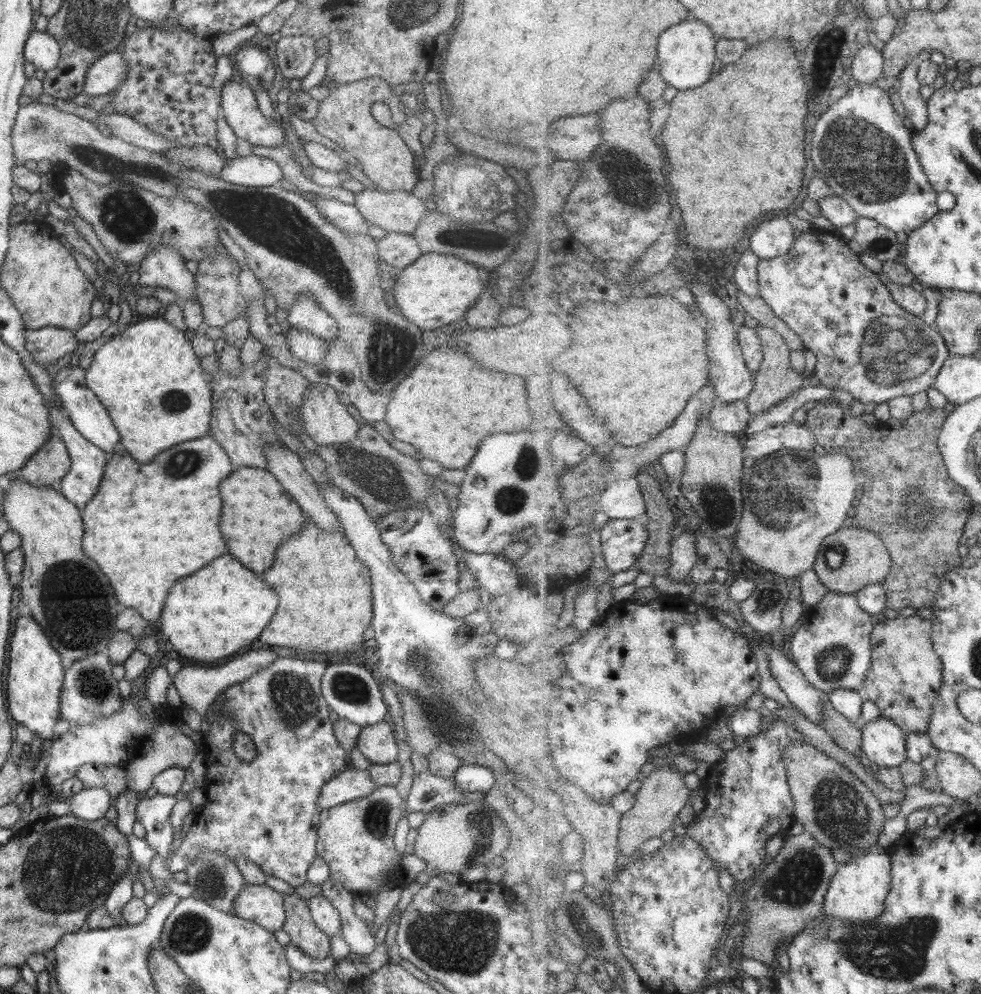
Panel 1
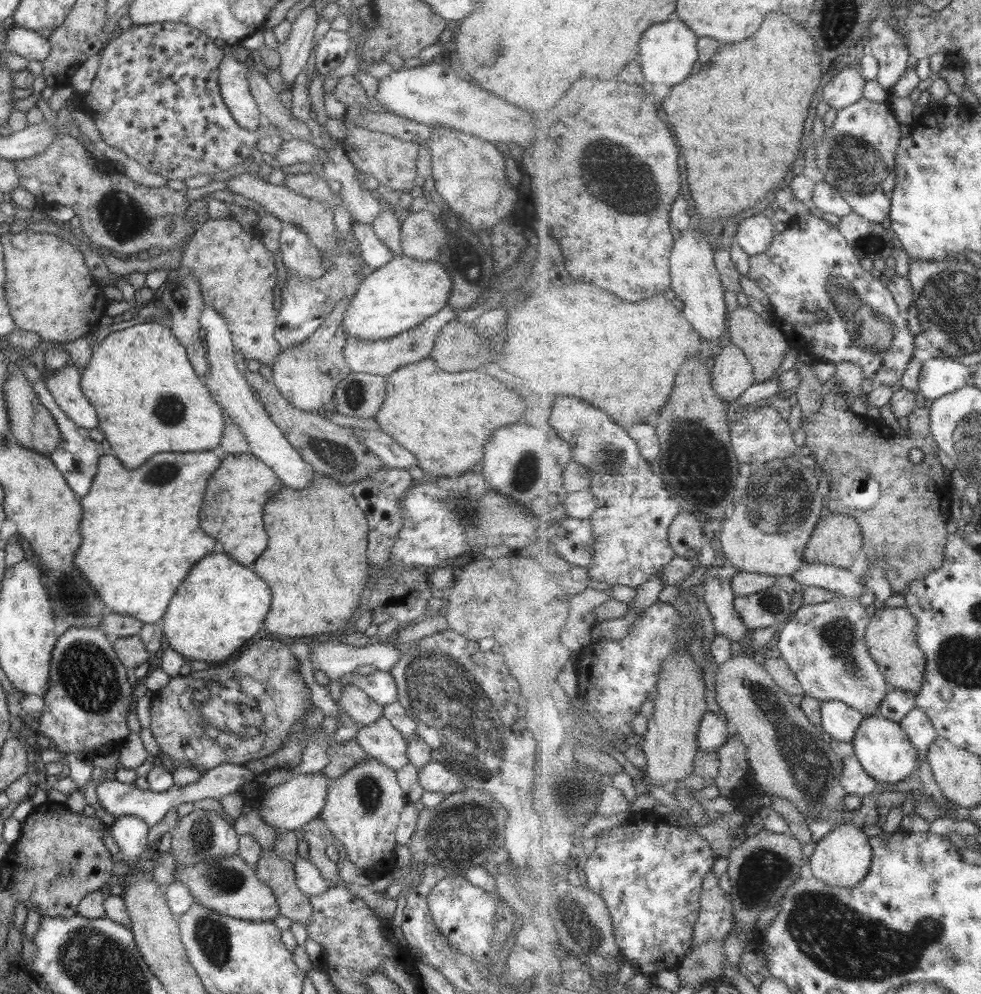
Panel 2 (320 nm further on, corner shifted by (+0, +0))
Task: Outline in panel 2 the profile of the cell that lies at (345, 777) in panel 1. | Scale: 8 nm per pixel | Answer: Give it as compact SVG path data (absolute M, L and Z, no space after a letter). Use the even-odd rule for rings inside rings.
M319 772L300 774L289 778L273 788L271 792L258 798L258 814L260 820L273 829L289 831L301 830L305 824L314 822L319 817L321 808L325 806L328 781Z

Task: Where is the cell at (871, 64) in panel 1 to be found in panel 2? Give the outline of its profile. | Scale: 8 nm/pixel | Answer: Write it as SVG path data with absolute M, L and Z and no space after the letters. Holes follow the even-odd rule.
M856 61L849 67L843 69L843 72L835 74L829 78L829 82L822 90L823 99L829 107L836 109L837 112L855 104L859 99L864 97L866 78L859 70L861 64Z

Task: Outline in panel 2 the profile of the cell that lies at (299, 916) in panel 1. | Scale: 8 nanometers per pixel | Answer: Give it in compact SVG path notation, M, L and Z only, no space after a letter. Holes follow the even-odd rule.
M260 852L257 866L254 868L255 875L272 890L278 914L305 926L312 911L308 896L297 888L293 865L279 860L279 856L273 856L271 853Z

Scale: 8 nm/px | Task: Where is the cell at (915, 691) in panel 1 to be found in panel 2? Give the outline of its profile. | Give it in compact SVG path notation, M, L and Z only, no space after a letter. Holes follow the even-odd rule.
M883 606L876 610L866 631L869 652L880 665L889 688L901 689L914 696L919 694L924 684L924 672L928 664L928 657L918 643L917 627L917 617L907 607Z

